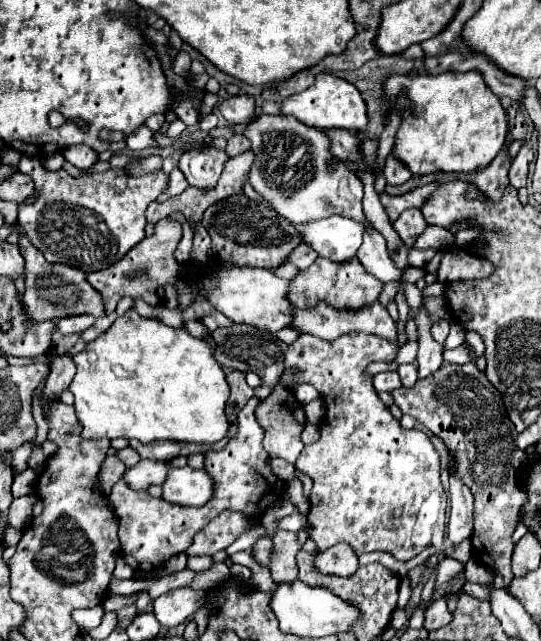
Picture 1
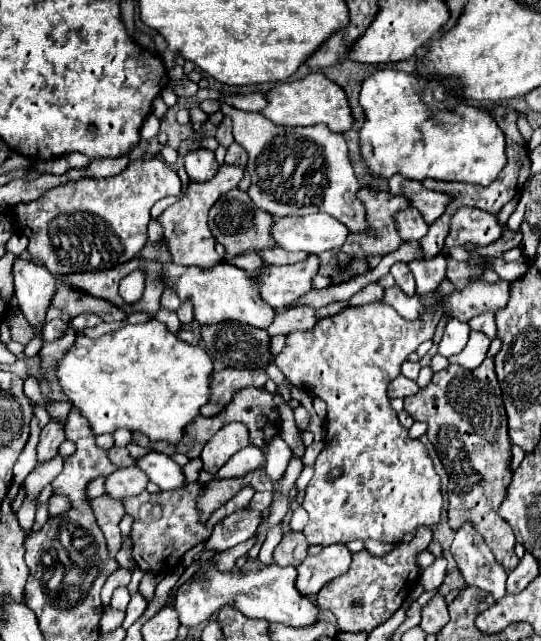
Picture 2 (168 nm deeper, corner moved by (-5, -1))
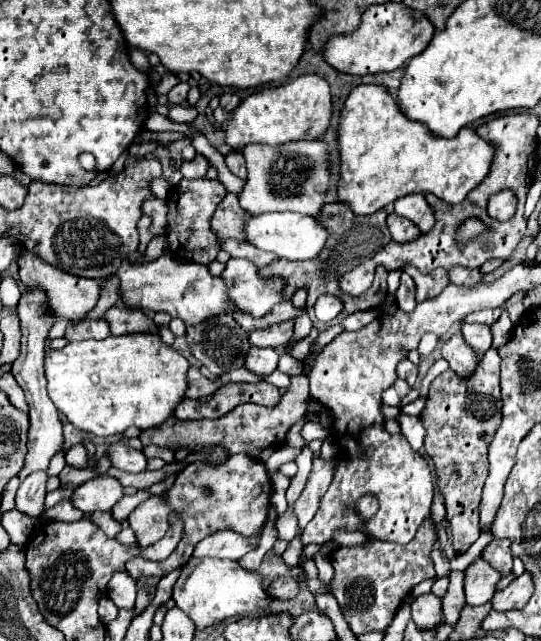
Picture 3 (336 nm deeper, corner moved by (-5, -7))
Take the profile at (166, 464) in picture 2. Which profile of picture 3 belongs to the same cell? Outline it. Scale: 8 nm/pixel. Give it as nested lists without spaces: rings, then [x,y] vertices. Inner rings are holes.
[[[115,442],[107,448],[105,456],[111,460],[111,464],[119,470],[125,472],[143,472],[147,466],[147,458],[143,456],[143,452],[131,448],[129,444],[123,442]]]

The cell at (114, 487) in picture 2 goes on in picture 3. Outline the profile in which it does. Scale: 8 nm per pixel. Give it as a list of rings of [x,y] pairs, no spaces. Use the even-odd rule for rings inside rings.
[[[103,474],[77,486],[73,490],[71,502],[81,512],[97,512],[97,510],[105,512],[111,510],[111,506],[119,502],[121,496],[123,496],[123,486],[115,478]]]

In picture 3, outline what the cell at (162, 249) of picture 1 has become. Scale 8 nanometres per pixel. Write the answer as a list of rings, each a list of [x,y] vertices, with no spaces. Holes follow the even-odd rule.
[[[21,250],[19,254],[19,278],[23,282],[23,286],[27,290],[43,290],[47,294],[47,308],[53,316],[57,318],[65,318],[69,322],[81,322],[83,316],[87,312],[91,312],[97,304],[97,298],[99,298],[99,286],[97,286],[97,280],[89,280],[89,278],[79,278],[75,274],[69,274],[69,272],[63,272],[51,264],[47,264],[43,258],[39,258],[35,252],[31,250]]]

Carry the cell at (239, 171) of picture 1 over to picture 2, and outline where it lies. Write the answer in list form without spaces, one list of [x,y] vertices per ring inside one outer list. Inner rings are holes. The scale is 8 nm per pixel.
[[[223,164],[217,172],[217,176],[209,182],[203,182],[203,184],[197,184],[197,182],[191,182],[187,192],[173,204],[169,206],[159,218],[157,222],[165,228],[165,240],[169,244],[169,252],[171,252],[171,258],[175,264],[181,264],[181,266],[215,266],[219,262],[219,256],[215,252],[215,238],[209,230],[209,224],[207,224],[207,214],[209,214],[209,208],[229,190],[237,188],[241,178],[245,174],[245,168],[241,166],[229,166],[229,164]]]

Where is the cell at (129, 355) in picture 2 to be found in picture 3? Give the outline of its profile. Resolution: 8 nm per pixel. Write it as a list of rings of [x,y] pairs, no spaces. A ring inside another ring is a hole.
[[[125,334],[109,336],[105,340],[69,342],[65,348],[49,350],[45,354],[45,378],[49,398],[71,424],[95,436],[121,434],[129,426],[139,426],[141,430],[159,426],[183,400],[187,388],[187,370],[189,362],[175,348],[163,344],[157,334]]]

